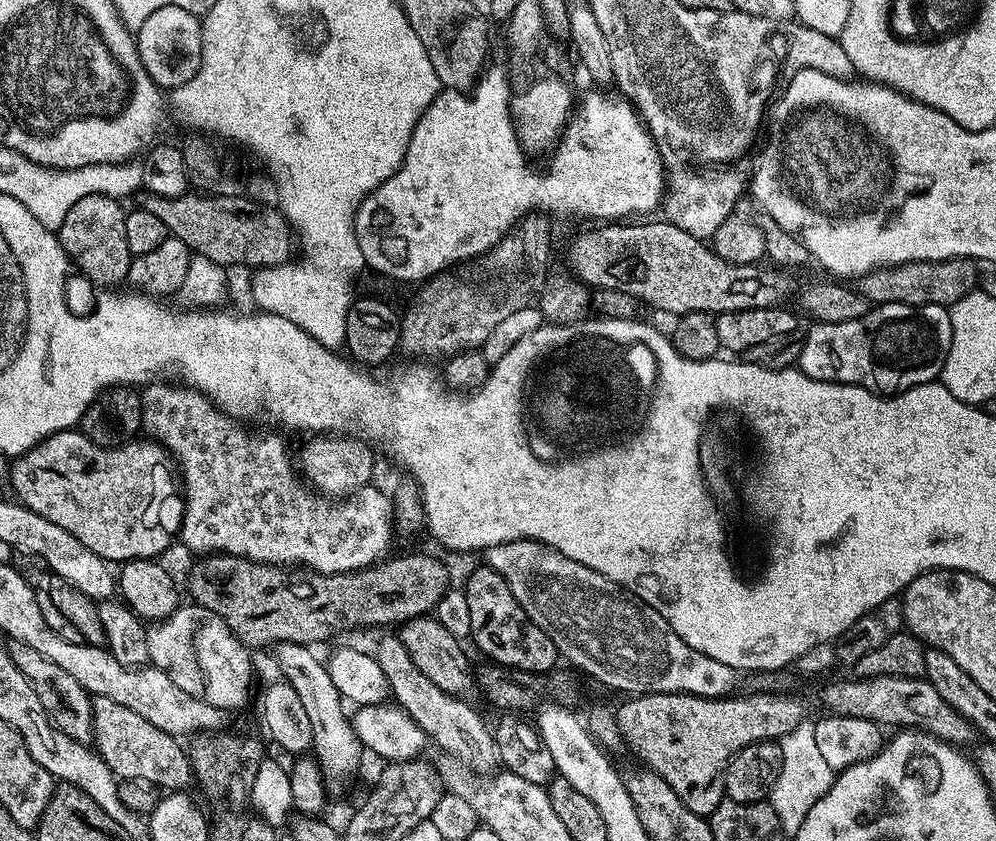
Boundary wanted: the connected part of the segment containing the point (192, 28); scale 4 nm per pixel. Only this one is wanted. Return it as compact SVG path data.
M162 6L162 10L154 10L154 14L150 14L150 18L146 18L146 22L142 22L142 26L135 29L134 35L142 66L146 66L146 74L150 74L150 78L160 89L180 88L190 82L194 74L198 74L202 66L202 20L193 12L187 12L178 6Z

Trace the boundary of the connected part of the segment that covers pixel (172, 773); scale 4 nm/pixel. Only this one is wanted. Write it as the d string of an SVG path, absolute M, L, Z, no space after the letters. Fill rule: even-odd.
M101 696L92 697L92 734L95 751L120 780L146 778L146 782L161 790L184 790L188 783L193 783L192 763L188 760L185 745L119 702Z

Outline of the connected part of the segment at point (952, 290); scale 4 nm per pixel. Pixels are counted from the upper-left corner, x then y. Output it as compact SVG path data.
M959 256L953 260L927 260L926 262L906 262L895 264L893 268L876 268L859 277L860 293L873 305L877 304L909 304L917 310L927 304L937 304L948 308L957 304L966 294L977 291L977 261Z

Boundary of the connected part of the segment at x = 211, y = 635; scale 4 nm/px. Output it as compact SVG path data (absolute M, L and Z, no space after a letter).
M195 602L185 603L175 608L170 616L157 620L147 629L148 658L153 668L160 668L178 686L178 690L186 690L194 698L206 701L210 706L221 710L240 708L248 698L252 688L252 656L253 653L240 643L240 639L216 614L201 608Z

